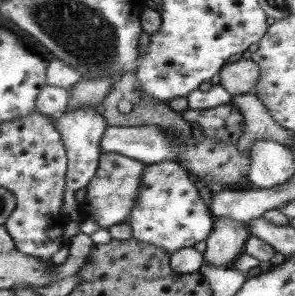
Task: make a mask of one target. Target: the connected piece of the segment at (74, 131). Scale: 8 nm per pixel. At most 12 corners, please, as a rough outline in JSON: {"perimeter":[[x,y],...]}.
{"perimeter":[[100,110],[64,112],[54,130],[68,152],[61,210],[78,220],[75,191],[98,167]]}

